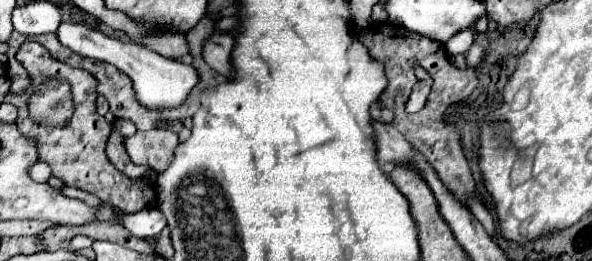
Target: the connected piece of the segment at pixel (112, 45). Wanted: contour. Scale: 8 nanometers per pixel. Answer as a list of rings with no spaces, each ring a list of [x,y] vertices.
[[[64,21],[62,27],[58,27],[58,41],[66,47],[70,47],[74,53],[82,55],[82,57],[90,57],[90,59],[98,59],[98,61],[106,61],[116,65],[122,73],[126,73],[132,83],[134,83],[134,93],[136,99],[142,107],[150,109],[150,111],[158,111],[158,109],[176,109],[180,107],[190,91],[198,85],[198,71],[192,65],[184,65],[176,59],[168,59],[162,57],[142,45],[136,43],[122,43],[120,39],[108,37],[102,31],[94,31],[94,29],[86,29],[86,25],[78,25],[72,21]]]

